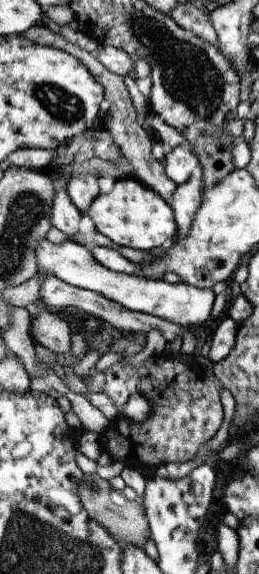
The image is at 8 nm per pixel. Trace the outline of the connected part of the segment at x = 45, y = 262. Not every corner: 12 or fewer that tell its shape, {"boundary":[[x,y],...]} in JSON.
{"boundary":[[44,237],[40,272],[181,326],[210,318],[216,294],[112,271],[90,247]]}

